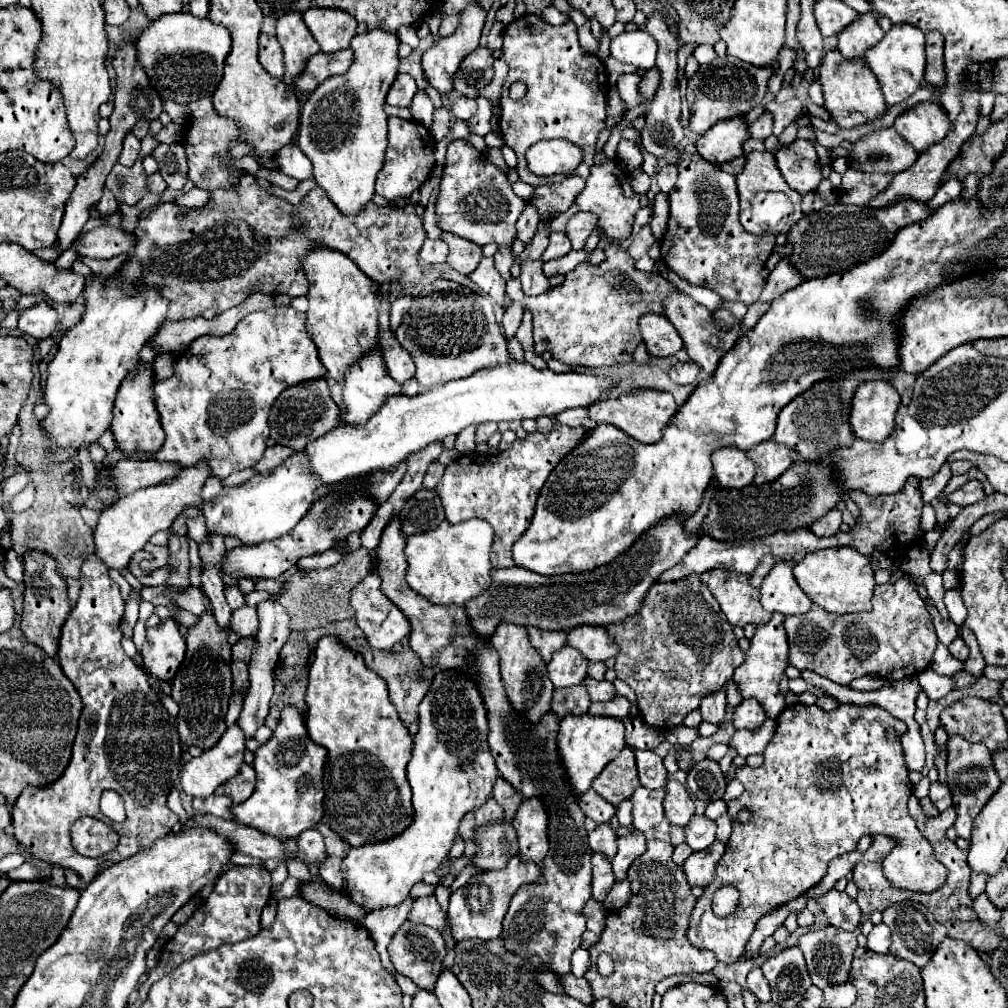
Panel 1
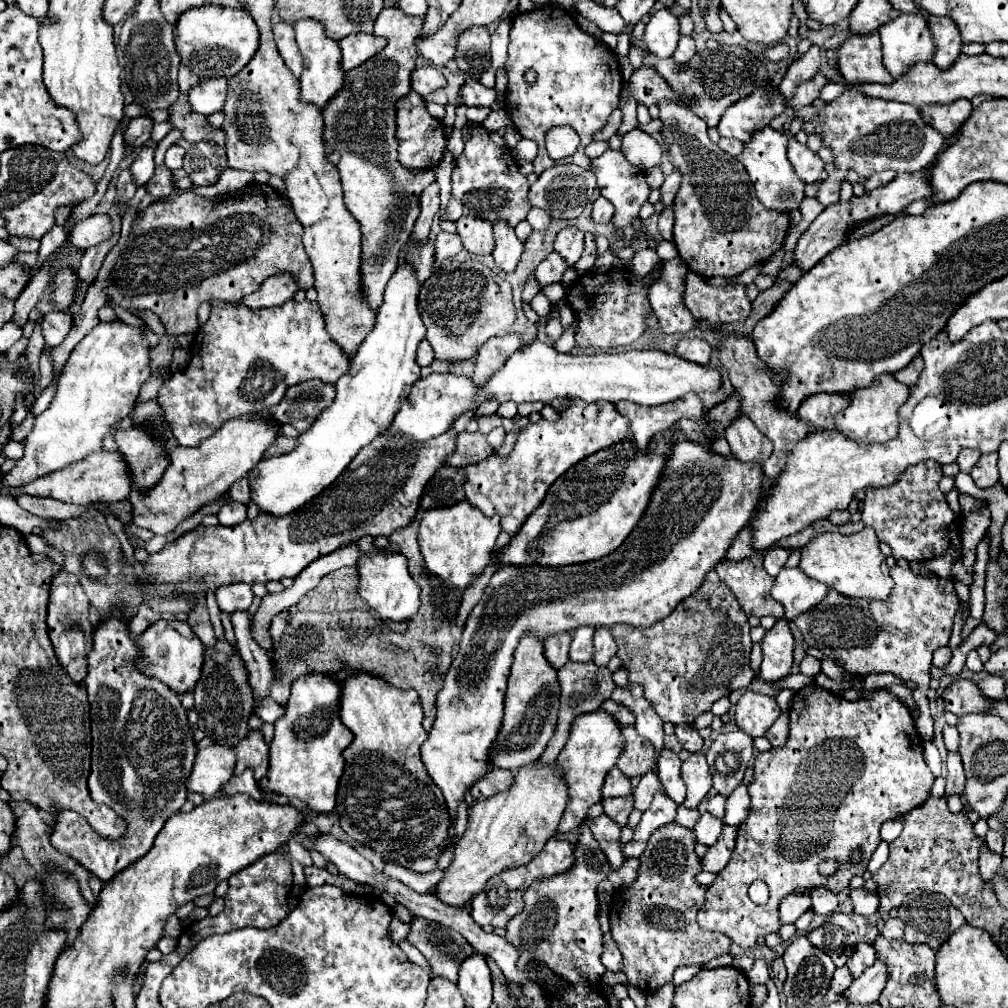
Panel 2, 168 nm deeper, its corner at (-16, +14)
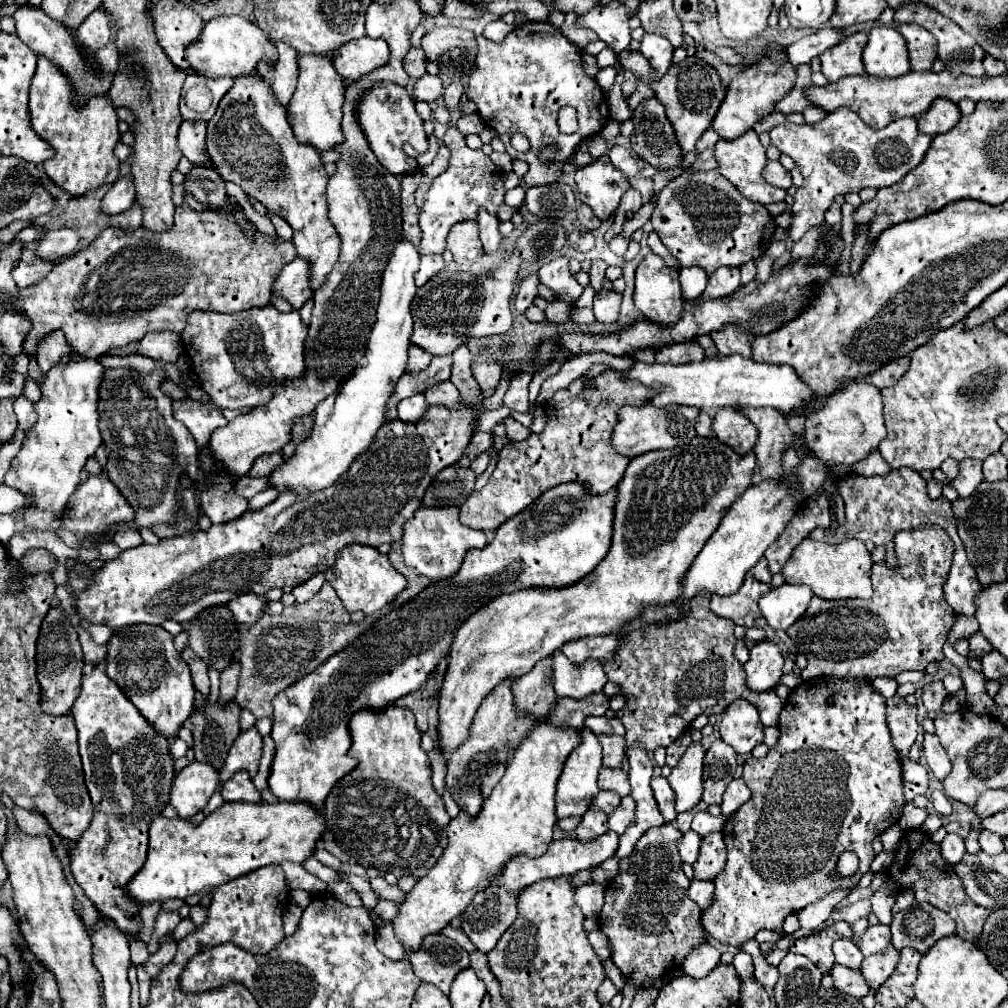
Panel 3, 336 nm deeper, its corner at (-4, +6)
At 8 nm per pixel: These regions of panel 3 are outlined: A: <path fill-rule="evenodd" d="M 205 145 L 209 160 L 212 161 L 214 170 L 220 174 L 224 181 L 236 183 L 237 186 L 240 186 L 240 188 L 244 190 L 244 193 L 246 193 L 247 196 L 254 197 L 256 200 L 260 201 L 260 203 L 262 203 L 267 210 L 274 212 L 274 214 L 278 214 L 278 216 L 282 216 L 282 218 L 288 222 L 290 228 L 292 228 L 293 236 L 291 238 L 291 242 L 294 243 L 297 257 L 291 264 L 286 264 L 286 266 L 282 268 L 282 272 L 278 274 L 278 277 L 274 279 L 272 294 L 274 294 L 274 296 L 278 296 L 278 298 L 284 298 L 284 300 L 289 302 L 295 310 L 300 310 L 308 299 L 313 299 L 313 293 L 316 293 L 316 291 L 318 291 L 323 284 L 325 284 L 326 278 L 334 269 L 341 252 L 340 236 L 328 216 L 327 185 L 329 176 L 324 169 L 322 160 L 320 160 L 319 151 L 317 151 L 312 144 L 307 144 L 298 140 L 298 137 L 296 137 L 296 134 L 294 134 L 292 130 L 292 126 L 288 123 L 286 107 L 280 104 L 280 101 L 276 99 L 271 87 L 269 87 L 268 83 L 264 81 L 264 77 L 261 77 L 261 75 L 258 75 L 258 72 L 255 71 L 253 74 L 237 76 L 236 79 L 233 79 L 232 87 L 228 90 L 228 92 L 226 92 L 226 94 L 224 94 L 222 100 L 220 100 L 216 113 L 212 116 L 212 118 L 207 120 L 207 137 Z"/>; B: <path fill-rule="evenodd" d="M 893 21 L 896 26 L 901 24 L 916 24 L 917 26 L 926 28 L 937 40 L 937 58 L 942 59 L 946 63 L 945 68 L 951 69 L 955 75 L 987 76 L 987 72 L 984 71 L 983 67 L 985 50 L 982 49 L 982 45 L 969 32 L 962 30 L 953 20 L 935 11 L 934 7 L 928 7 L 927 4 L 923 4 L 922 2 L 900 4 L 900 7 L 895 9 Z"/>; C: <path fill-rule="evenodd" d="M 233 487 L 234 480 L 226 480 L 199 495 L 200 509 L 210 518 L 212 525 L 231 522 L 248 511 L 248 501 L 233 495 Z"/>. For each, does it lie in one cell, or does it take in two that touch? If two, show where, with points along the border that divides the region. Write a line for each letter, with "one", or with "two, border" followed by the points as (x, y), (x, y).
A: two, border (297, 257), (299, 256), (307, 262), (308, 283), (313, 292)
B: one
C: one

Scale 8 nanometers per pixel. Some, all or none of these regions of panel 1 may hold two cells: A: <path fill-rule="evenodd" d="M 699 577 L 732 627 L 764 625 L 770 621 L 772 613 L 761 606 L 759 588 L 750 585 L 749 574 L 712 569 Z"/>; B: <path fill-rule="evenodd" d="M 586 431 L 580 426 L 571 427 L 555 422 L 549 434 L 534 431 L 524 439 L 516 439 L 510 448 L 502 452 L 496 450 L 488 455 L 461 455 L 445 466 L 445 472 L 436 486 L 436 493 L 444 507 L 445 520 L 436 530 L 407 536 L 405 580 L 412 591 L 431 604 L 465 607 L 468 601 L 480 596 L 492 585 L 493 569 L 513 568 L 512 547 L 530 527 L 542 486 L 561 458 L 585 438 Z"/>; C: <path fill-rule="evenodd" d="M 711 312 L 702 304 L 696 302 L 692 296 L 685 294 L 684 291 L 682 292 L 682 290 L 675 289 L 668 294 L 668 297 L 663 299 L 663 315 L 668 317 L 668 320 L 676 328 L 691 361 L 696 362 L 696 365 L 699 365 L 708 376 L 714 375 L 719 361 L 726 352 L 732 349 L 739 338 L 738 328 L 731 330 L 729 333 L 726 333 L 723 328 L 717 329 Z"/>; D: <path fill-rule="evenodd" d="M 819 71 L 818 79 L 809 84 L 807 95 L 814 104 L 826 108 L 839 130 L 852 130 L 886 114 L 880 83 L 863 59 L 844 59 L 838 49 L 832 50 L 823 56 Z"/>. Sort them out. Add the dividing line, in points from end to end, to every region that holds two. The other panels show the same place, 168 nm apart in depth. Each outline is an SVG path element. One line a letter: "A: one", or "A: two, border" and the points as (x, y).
A: one
B: two, border (445, 520), (458, 523), (468, 518), (483, 519), (493, 530), (489, 554), (493, 568)
C: one
D: two, border (817, 80), (820, 82), (823, 105)

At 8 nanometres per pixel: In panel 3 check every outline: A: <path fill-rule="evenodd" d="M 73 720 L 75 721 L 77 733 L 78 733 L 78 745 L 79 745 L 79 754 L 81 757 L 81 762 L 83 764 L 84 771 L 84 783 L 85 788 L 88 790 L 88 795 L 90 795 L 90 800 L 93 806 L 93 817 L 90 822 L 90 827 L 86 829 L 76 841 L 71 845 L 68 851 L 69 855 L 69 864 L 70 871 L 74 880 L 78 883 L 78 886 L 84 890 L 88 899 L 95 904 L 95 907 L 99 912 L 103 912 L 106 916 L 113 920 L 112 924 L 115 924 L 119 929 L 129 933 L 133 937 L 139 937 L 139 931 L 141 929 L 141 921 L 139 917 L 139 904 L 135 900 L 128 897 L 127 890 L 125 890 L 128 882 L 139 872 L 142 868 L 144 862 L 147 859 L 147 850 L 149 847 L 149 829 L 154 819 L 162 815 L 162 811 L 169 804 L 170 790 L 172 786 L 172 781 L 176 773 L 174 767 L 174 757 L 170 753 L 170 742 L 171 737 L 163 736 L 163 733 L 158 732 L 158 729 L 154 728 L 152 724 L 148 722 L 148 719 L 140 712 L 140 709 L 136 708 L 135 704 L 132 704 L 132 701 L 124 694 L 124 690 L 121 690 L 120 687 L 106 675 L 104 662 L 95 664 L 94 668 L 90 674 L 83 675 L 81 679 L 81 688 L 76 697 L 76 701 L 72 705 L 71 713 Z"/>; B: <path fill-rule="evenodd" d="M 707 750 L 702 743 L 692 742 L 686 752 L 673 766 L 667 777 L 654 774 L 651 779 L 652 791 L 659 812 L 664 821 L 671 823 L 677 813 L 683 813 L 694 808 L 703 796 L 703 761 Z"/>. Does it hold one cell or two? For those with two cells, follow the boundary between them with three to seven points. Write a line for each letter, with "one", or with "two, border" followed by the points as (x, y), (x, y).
A: one
B: two, border (667, 779), (674, 793), (674, 809), (676, 813)

